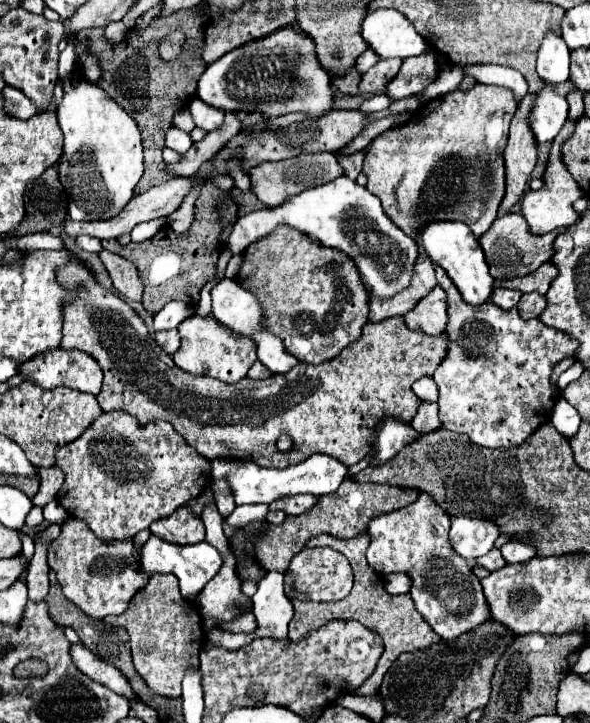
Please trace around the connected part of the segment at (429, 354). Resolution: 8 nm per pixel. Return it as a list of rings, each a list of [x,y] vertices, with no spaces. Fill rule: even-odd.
[[[72,259],[68,265],[60,265],[60,269],[56,269],[56,279],[58,279],[60,285],[64,285],[68,291],[76,291],[76,297],[74,297],[68,305],[64,305],[64,327],[62,327],[62,341],[60,341],[60,347],[62,347],[62,349],[68,349],[68,351],[72,351],[72,349],[84,351],[84,353],[88,353],[90,357],[94,357],[94,359],[100,363],[100,367],[102,367],[102,371],[104,371],[104,385],[102,385],[102,391],[98,393],[96,399],[98,399],[102,411],[118,411],[118,409],[120,409],[120,411],[126,411],[126,413],[130,413],[130,415],[136,415],[142,423],[156,421],[156,419],[164,419],[164,421],[172,423],[174,429],[186,439],[186,443],[192,445],[192,447],[194,447],[202,457],[206,457],[206,459],[216,459],[216,457],[222,457],[222,459],[240,459],[240,461],[246,461],[246,459],[248,459],[248,461],[254,461],[254,463],[260,465],[260,467],[284,469],[284,467],[288,467],[288,465],[298,465],[300,461],[308,459],[308,457],[314,455],[314,453],[326,453],[326,455],[336,457],[338,461],[342,461],[344,465],[350,467],[350,465],[358,463],[362,457],[368,455],[368,451],[370,451],[370,447],[372,447],[372,437],[376,437],[376,435],[374,435],[376,425],[380,425],[380,421],[384,421],[384,417],[396,417],[398,421],[408,421],[408,423],[412,421],[412,417],[416,415],[416,411],[418,411],[418,407],[420,407],[420,399],[414,395],[412,383],[418,381],[420,377],[432,377],[432,373],[436,371],[436,367],[440,365],[440,361],[442,361],[442,359],[446,357],[446,353],[448,353],[448,339],[446,339],[446,333],[432,337],[432,335],[426,335],[424,331],[408,329],[408,327],[404,325],[404,319],[402,319],[402,317],[392,317],[392,319],[386,319],[386,321],[382,321],[382,323],[366,323],[358,341],[354,341],[352,345],[348,345],[348,349],[344,349],[338,357],[334,357],[334,359],[330,359],[330,361],[324,361],[324,363],[320,363],[320,365],[298,363],[292,371],[288,371],[288,373],[284,373],[284,375],[272,375],[270,379],[264,379],[264,381],[254,381],[254,379],[244,377],[244,379],[240,379],[240,381],[236,381],[236,383],[224,383],[224,381],[212,379],[212,377],[208,377],[208,375],[194,377],[194,375],[190,375],[190,373],[178,369],[178,367],[174,365],[172,357],[170,357],[168,353],[164,353],[164,351],[156,345],[156,341],[150,337],[148,327],[146,327],[144,321],[138,317],[138,313],[136,313],[124,299],[120,299],[118,295],[114,295],[112,291],[108,291],[106,287],[102,287],[102,285],[94,279],[94,275],[84,267],[84,263]],[[280,435],[290,435],[290,437],[294,439],[292,451],[282,453],[282,451],[276,449],[276,439],[278,439]]]

